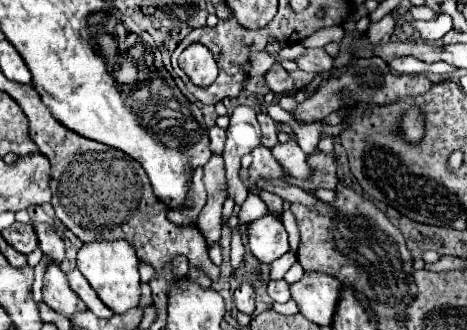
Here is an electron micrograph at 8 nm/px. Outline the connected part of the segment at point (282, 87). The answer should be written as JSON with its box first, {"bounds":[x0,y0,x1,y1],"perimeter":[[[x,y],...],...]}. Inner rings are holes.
{"bounds":[264,64,306,94],"perimeter":[[[274,64],[274,66],[264,74],[264,80],[266,80],[266,84],[272,88],[272,92],[274,92],[274,94],[300,92],[300,90],[304,90],[304,88],[306,88],[306,86],[296,88],[296,86],[294,86],[294,80],[290,78],[290,74],[288,74],[280,64]]]}

